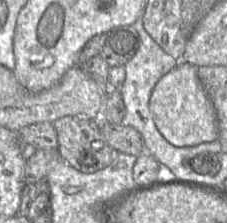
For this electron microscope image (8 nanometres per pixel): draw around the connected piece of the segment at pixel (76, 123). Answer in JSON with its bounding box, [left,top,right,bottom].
[53,115,115,173]

